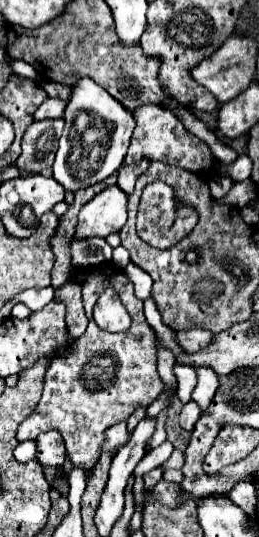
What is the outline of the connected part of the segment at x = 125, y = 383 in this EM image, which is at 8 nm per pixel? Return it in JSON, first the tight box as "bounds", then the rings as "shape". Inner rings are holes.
{"bounds":[17,264,163,468],"shape":[[[107,264],[99,272],[89,272],[85,276],[85,280],[81,282],[81,288],[83,288],[83,304],[85,304],[85,314],[89,318],[89,326],[87,326],[85,334],[81,338],[77,338],[67,352],[63,352],[61,356],[55,356],[51,360],[51,364],[47,368],[47,374],[45,374],[43,396],[41,396],[35,412],[25,422],[21,422],[17,438],[21,442],[31,440],[31,438],[37,438],[41,432],[57,428],[61,432],[63,440],[65,440],[67,456],[71,458],[71,462],[75,466],[81,466],[81,468],[93,468],[95,462],[99,460],[99,446],[103,444],[103,432],[109,426],[113,426],[121,420],[127,420],[137,406],[149,406],[161,394],[163,380],[157,372],[157,338],[155,338],[155,332],[147,324],[145,314],[143,314],[143,302],[133,294],[133,284],[125,276],[125,272],[119,270],[119,268],[113,268],[111,264]],[[105,268],[111,268],[113,274],[109,274]],[[107,286],[111,286],[119,292],[125,308],[129,310],[129,314],[135,322],[135,324],[131,324],[131,328],[127,332],[119,332],[119,334],[105,332],[93,320],[93,306],[95,306],[97,298],[101,296],[101,292]]]}

